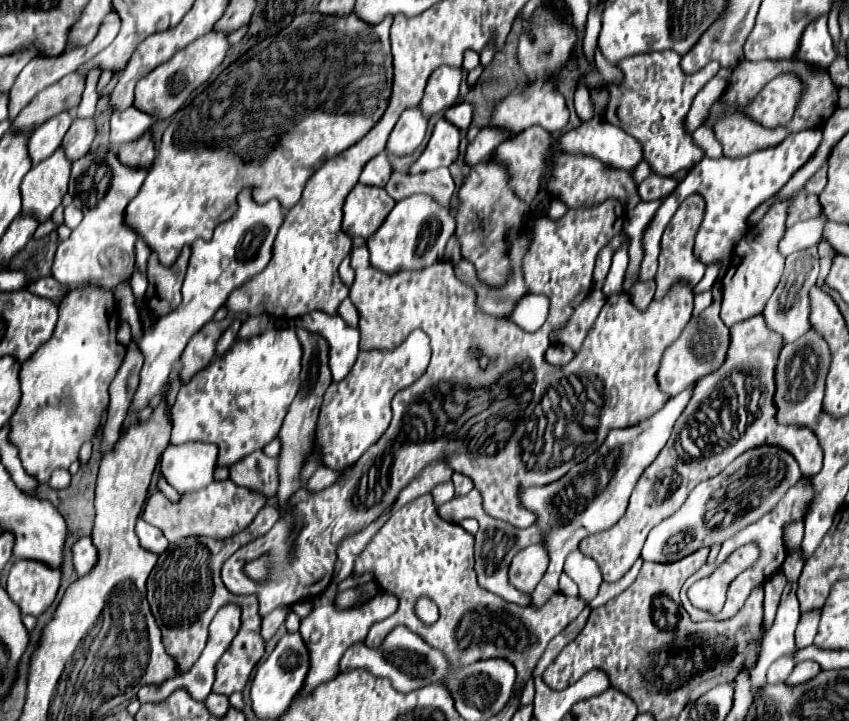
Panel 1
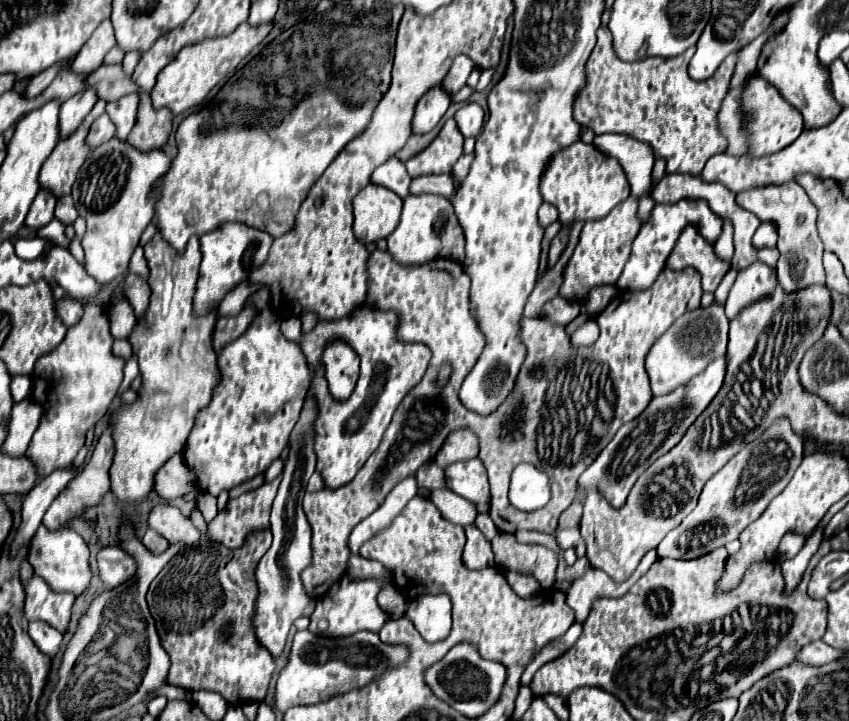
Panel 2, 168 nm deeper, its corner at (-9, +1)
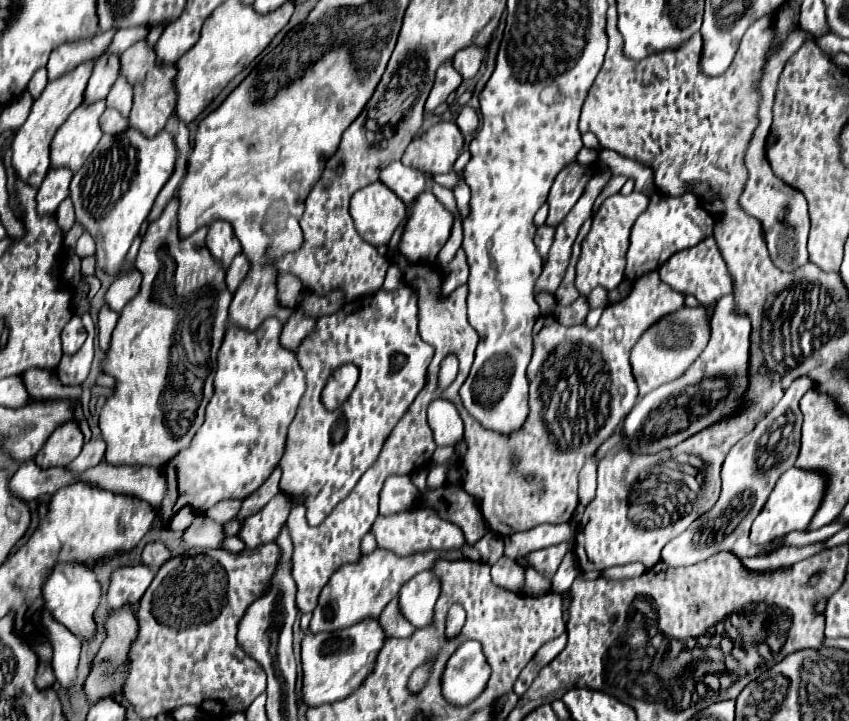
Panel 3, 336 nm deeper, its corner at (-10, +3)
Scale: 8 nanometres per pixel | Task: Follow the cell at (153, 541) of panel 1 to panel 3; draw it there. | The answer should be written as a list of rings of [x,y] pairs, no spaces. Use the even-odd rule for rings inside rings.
[[[153,542],[153,544],[147,544],[147,546],[145,546],[145,550],[143,550],[143,554],[141,554],[141,562],[143,562],[145,566],[149,566],[149,568],[159,568],[159,566],[163,566],[171,556],[173,556],[173,550],[171,550],[171,548],[167,548],[167,546],[161,544],[161,542]]]

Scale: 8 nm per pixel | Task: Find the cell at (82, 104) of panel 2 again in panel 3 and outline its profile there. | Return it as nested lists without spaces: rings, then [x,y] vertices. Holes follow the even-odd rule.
[[[103,54],[95,64],[93,76],[89,78],[89,86],[85,90],[85,102],[97,102],[105,98],[115,80],[119,78],[119,70],[121,70],[119,54]]]

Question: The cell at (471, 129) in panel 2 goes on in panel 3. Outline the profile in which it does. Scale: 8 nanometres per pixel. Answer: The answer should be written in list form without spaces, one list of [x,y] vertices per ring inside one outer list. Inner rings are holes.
[[[465,106],[461,112],[459,112],[459,116],[457,116],[457,126],[459,126],[459,130],[463,132],[463,134],[473,134],[477,128],[479,128],[479,116],[477,116],[477,112],[473,110],[473,108],[469,108],[469,106]]]

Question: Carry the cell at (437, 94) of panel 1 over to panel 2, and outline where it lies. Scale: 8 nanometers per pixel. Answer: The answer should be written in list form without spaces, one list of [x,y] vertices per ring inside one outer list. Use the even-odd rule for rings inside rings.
[[[458,56],[450,68],[450,72],[446,74],[446,78],[442,80],[442,88],[448,94],[456,94],[462,86],[466,86],[466,80],[470,76],[474,68],[474,62],[468,56]]]

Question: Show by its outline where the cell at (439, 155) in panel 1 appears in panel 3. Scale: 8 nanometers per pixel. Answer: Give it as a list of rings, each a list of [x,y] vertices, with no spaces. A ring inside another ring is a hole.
[[[437,122],[435,126],[431,126],[425,134],[417,136],[411,146],[405,150],[403,154],[403,164],[415,170],[421,170],[425,174],[445,174],[453,168],[457,156],[463,152],[463,134],[457,128],[455,122]]]

